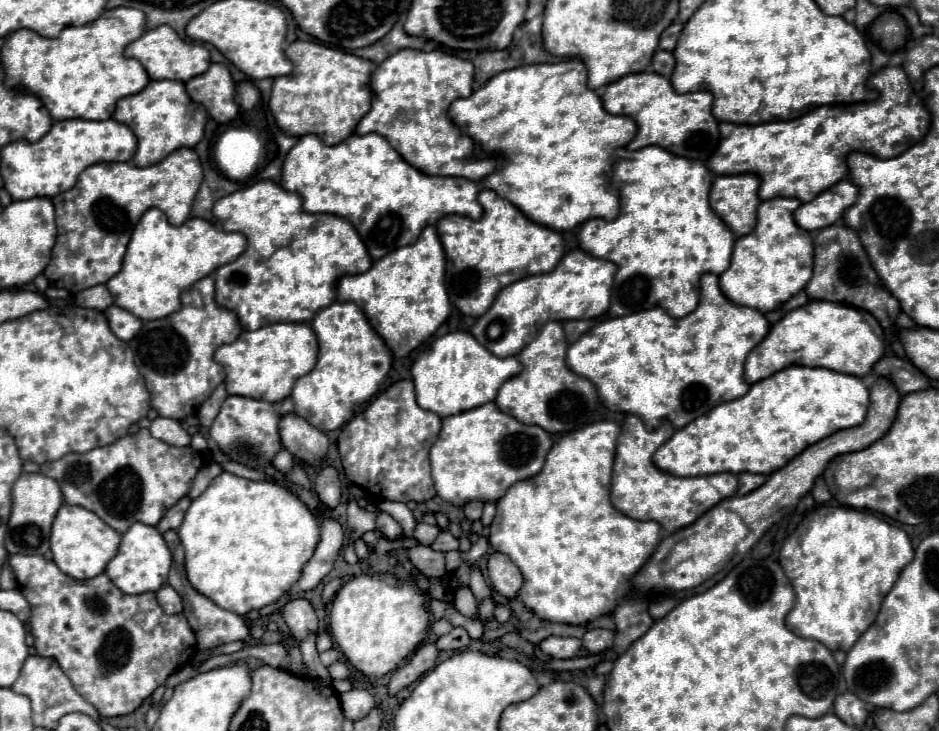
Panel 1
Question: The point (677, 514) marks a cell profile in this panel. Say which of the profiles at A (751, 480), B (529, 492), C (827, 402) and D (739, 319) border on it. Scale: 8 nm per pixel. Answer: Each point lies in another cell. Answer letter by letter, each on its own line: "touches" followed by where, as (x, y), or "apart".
A: touches (737, 484)
B: touches (610, 489)
C: touches (682, 475)
D: touches (651, 427)

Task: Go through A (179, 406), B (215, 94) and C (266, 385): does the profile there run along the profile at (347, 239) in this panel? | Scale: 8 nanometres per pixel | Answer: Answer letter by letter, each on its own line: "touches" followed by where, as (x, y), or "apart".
A: touches (223, 305)
B: apart
C: touches (276, 321)

